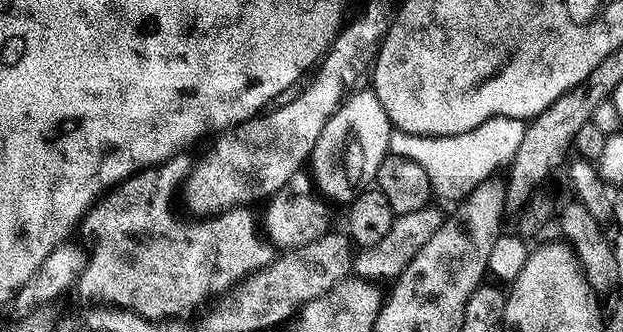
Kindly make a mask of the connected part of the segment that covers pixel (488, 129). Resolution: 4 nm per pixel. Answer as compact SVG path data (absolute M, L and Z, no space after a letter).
M492 117L476 129L468 129L468 133L456 133L446 137L431 135L413 135L395 130L390 136L390 154L403 155L408 161L416 161L428 173L430 190L442 199L461 201L472 189L495 174L498 166L509 164L514 158L516 149L520 149L520 141L524 141L526 123L512 117Z

